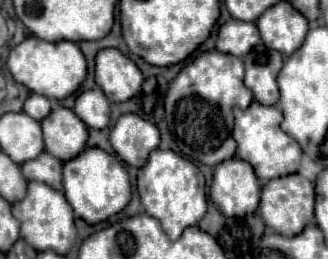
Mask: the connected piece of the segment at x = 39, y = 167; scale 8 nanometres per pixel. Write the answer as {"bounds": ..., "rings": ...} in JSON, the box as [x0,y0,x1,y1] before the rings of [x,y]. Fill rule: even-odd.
{"bounds":[21,153,61,191],"rings":[[[41,153],[37,159],[21,165],[23,177],[27,181],[41,181],[57,191],[61,191],[61,161],[49,153]]]}

